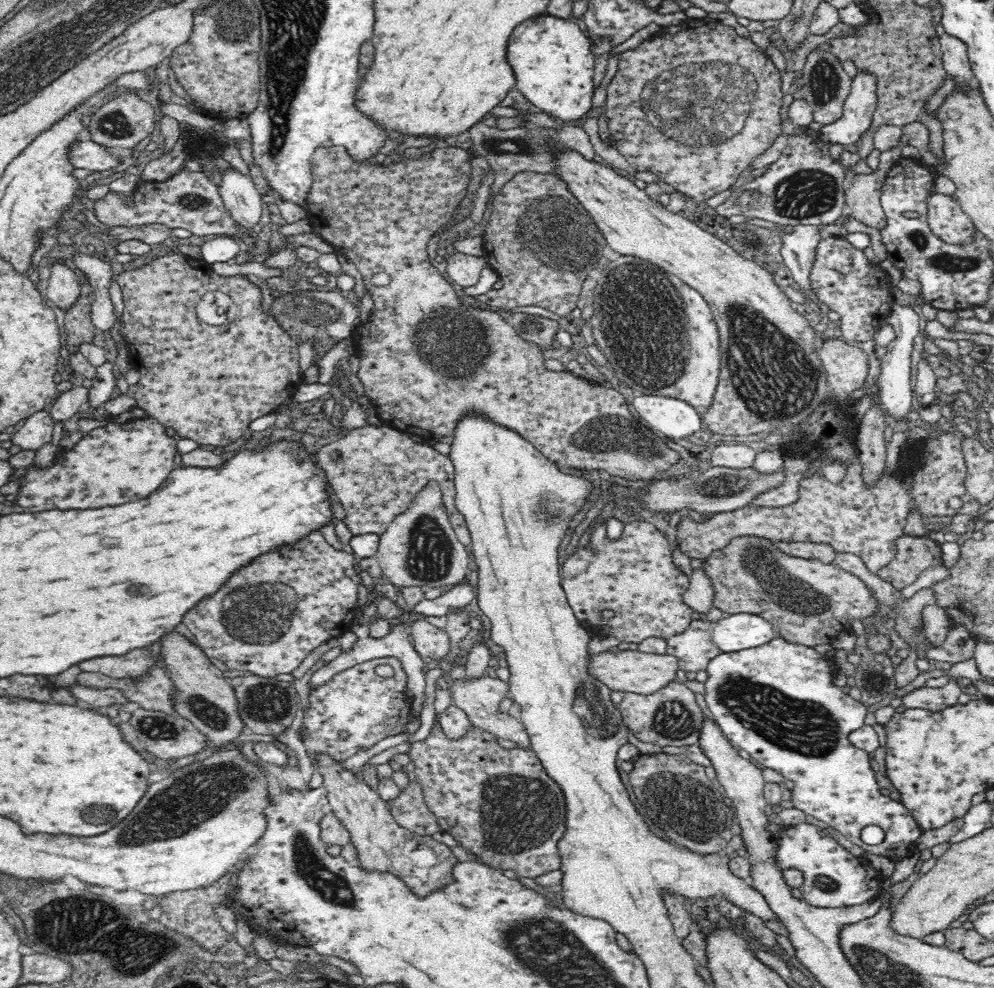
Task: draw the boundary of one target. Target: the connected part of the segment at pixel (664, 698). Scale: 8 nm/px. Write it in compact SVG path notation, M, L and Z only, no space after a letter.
M674 681L650 695L625 693L624 699L617 705L617 708L625 727L636 739L662 747L698 744L701 727L705 720L702 708L695 702L695 694L684 684Z

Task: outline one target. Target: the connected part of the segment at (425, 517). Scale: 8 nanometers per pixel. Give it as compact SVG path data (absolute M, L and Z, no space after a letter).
M437 481L427 483L412 504L379 536L375 557L386 578L398 588L447 589L466 578L468 552L456 536Z

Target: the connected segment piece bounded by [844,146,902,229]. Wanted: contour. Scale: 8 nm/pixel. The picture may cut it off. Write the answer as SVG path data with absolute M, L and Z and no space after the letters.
M900 146L884 151L879 156L879 166L876 170L873 170L869 174L854 174L851 178L851 184L847 190L845 190L845 206L847 213L854 219L863 223L863 225L870 226L872 228L882 228L885 224L886 215L881 207L880 196L882 192L883 182L885 180L886 173L896 161L898 156L901 156L902 151Z

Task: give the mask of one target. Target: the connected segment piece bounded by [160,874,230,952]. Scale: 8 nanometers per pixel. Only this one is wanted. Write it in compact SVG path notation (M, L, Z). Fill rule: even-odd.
M225 874L213 885L163 895L164 898L160 900L160 904L162 904L162 918L160 918L160 922L164 926L168 926L168 928L172 928L172 930L176 930L180 934L184 934L184 936L189 936L199 946L215 952L220 946L226 944L228 934L220 923L218 923L218 917L216 917L212 906L229 900L228 894L230 893L230 888L228 888L228 878L230 878L230 874Z

